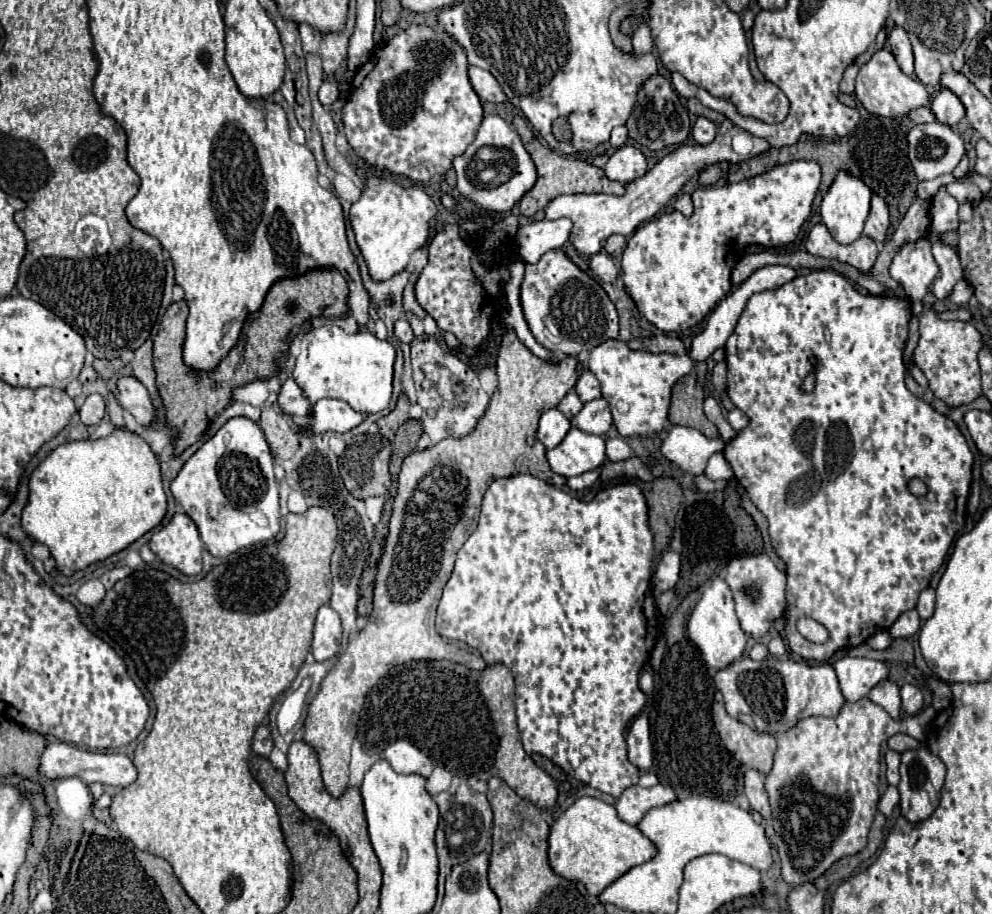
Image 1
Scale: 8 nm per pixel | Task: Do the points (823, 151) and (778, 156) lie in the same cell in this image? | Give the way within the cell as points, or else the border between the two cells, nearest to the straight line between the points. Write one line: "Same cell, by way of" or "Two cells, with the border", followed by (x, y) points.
Same cell, by way of (801, 153)

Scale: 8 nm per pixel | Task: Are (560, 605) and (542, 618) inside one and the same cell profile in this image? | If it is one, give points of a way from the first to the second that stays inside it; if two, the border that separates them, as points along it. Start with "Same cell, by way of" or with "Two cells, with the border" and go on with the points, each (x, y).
Same cell, by way of (551, 613)

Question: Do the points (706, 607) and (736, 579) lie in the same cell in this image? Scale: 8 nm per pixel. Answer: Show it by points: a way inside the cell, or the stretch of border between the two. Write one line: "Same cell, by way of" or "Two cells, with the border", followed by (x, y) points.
Two cells, with the border (722, 576), (727, 586), (731, 589), (731, 594), (735, 601), (736, 615), (741, 628), (750, 640)

